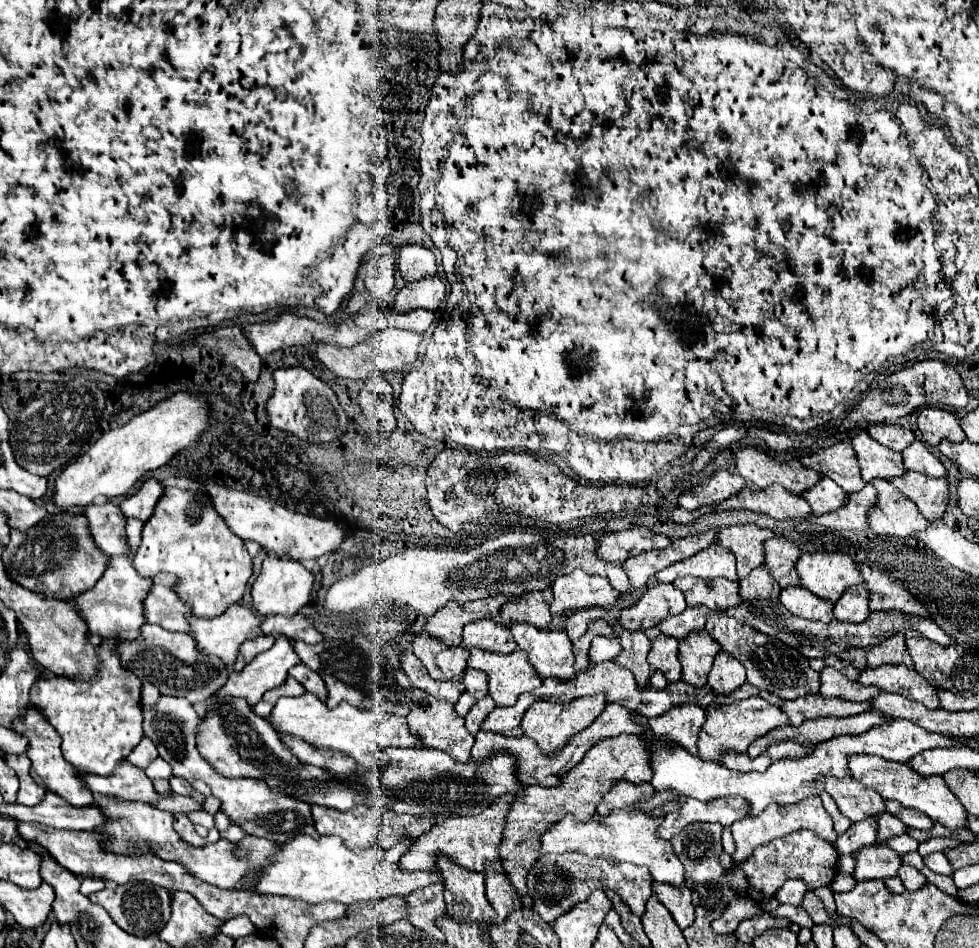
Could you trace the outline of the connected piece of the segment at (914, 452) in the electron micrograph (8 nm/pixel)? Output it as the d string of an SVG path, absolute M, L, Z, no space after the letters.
M914 440L902 452L902 458L904 458L904 464L908 470L922 472L924 476L930 476L930 478L944 478L946 476L944 464L920 440Z

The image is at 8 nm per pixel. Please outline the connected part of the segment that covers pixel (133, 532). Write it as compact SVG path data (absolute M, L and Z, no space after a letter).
M128 520L126 532L128 532L130 552L120 554L120 556L112 556L106 566L106 572L90 590L80 592L80 594L72 594L70 598L66 598L68 602L74 604L76 612L82 616L82 620L88 628L88 634L100 634L102 638L116 636L120 640L134 640L134 636L138 634L138 628L144 624L142 596L146 596L146 588L150 588L150 578L142 578L132 564L132 556L136 554L138 546L140 546L142 526L144 524L140 520Z

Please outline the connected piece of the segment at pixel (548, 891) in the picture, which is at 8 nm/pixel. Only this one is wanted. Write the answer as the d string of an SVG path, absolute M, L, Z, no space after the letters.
M580 852L544 854L536 860L528 874L528 890L534 898L534 910L540 918L552 924L562 912L568 912L578 902L584 902L594 890L614 890L628 904L628 908L642 916L644 904L650 898L650 872L646 866L634 866L624 862L610 862L608 858L590 858Z

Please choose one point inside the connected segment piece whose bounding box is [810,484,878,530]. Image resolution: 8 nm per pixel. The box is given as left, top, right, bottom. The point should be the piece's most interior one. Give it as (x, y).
(855, 516)

